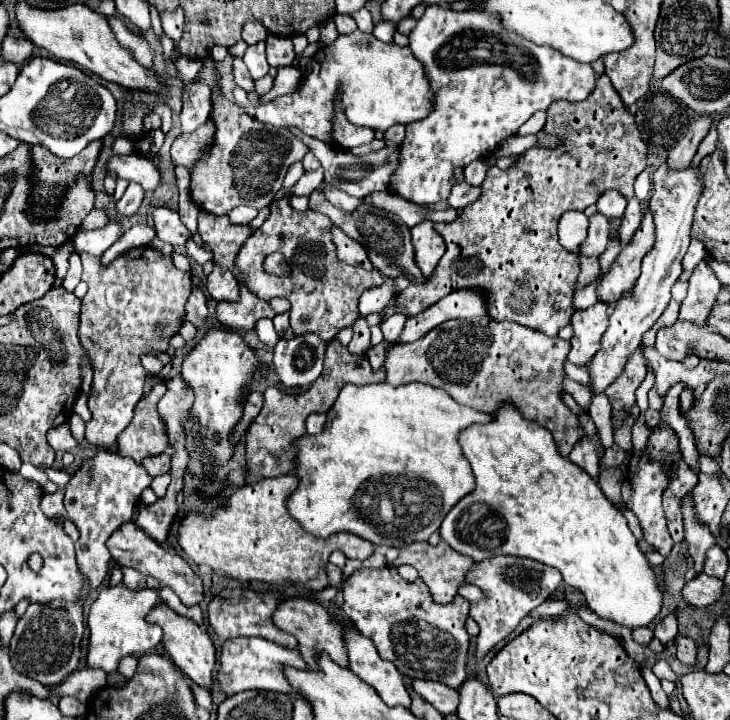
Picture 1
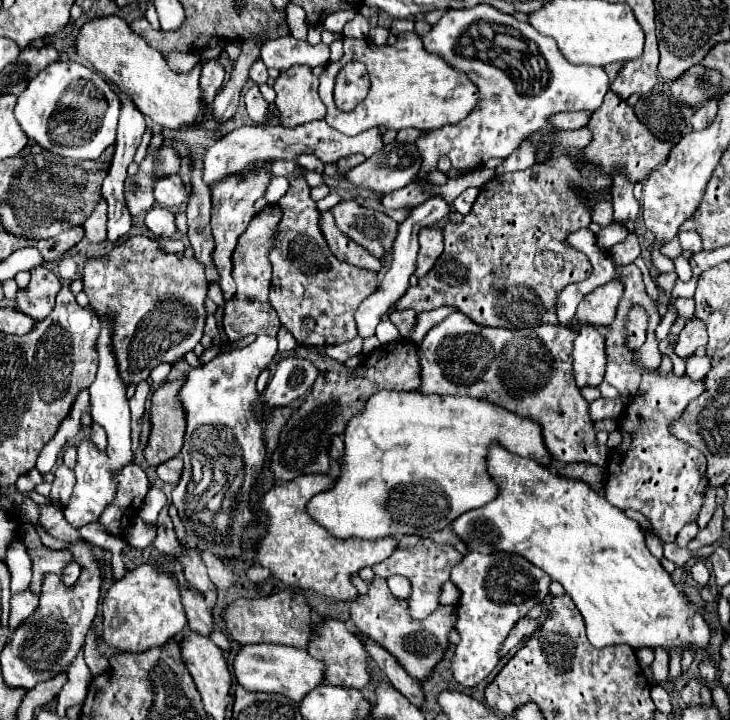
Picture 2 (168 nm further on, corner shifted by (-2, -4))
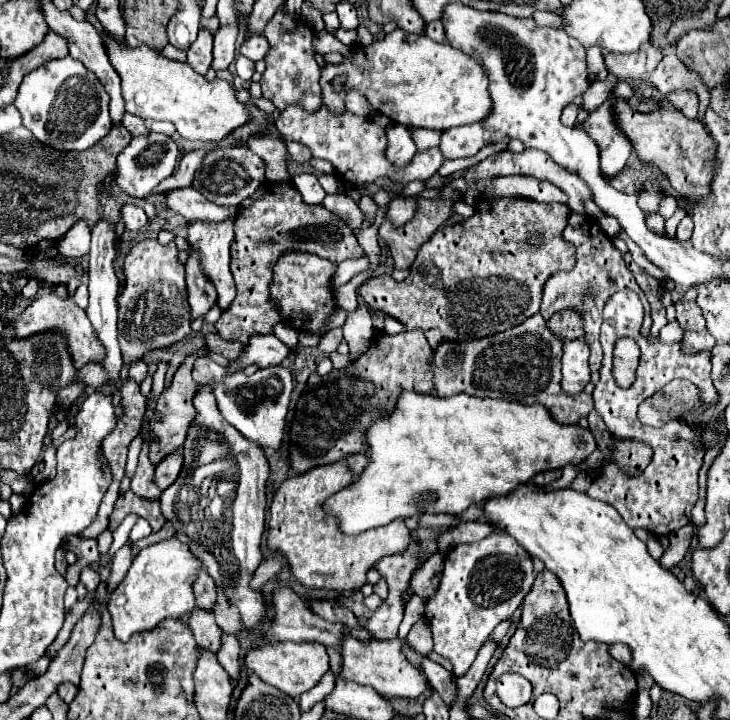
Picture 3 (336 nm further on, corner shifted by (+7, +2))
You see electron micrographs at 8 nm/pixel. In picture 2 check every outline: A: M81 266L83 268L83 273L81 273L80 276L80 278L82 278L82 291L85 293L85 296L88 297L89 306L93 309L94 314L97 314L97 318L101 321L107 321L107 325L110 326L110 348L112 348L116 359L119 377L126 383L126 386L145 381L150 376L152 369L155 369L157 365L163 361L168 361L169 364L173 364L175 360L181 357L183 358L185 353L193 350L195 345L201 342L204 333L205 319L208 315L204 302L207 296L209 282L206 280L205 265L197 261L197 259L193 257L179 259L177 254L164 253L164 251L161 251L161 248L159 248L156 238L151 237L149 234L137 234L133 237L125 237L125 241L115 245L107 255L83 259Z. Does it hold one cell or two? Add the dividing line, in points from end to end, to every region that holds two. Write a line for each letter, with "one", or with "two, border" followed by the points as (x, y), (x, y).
A: one

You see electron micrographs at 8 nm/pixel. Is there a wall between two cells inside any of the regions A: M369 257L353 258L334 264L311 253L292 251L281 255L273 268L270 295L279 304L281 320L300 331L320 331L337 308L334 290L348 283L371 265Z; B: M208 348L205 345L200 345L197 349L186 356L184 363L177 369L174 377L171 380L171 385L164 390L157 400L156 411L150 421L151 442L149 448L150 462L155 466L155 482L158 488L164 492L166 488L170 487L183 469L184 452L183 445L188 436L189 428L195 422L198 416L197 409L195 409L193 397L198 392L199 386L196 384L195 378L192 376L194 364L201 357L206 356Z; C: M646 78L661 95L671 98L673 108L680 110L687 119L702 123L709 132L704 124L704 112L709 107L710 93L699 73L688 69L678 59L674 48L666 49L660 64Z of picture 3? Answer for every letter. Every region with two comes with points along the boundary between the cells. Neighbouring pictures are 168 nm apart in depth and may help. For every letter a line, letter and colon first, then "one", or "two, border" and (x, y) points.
A: two, border (337, 264), (330, 279), (330, 287), (333, 290)
B: two, border (182, 448), (179, 447), (174, 450), (158, 464), (154, 465)
C: two, border (668, 95), (673, 90), (691, 90), (698, 99), (697, 119)

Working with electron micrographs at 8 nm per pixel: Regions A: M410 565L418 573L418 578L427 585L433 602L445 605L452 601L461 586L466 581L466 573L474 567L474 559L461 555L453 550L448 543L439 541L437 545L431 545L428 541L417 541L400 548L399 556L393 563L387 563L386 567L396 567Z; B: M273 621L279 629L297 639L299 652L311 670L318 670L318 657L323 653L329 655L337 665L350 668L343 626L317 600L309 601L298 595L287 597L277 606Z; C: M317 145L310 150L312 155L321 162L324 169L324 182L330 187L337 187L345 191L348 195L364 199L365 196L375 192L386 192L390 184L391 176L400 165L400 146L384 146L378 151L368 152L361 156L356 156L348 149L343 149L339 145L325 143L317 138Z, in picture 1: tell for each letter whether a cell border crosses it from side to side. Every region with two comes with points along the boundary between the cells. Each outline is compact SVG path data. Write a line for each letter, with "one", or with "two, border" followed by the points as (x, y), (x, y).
A: one
B: one
C: one

